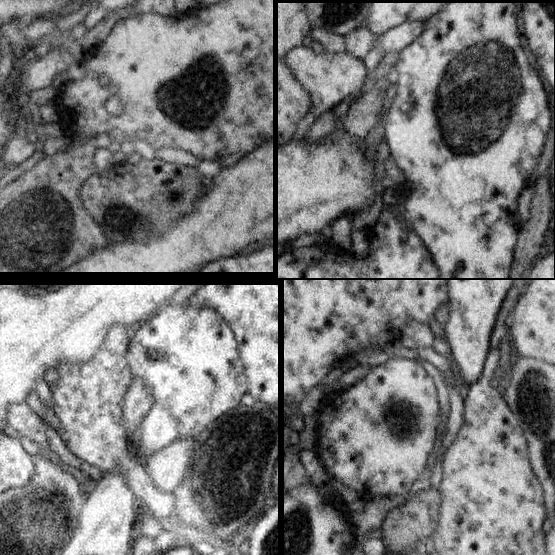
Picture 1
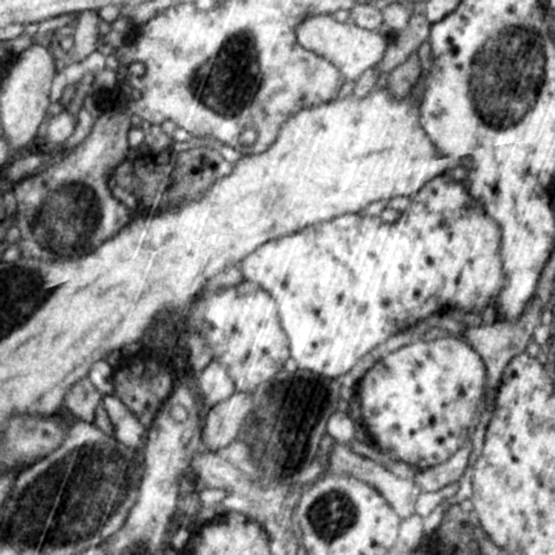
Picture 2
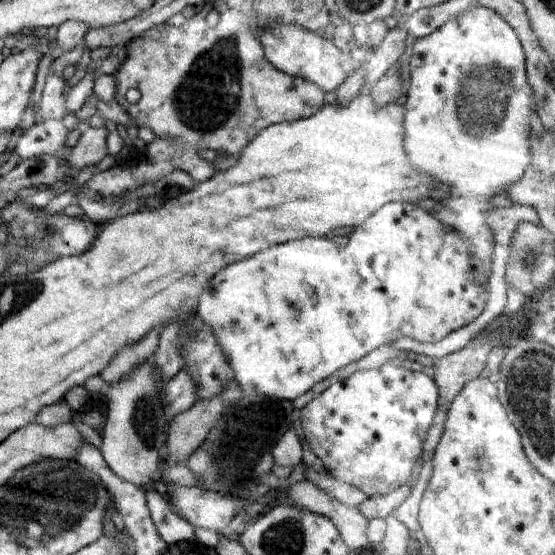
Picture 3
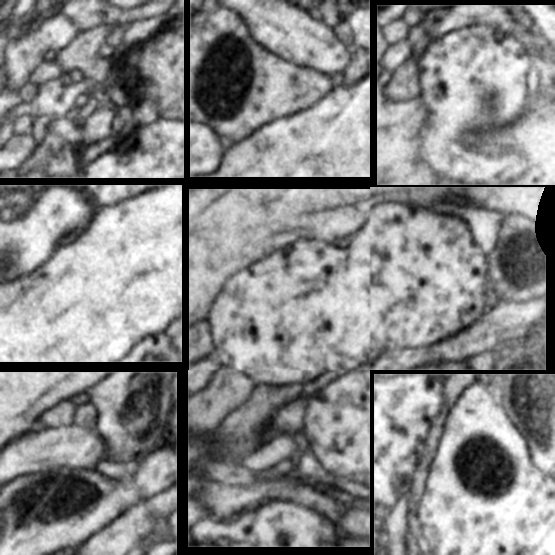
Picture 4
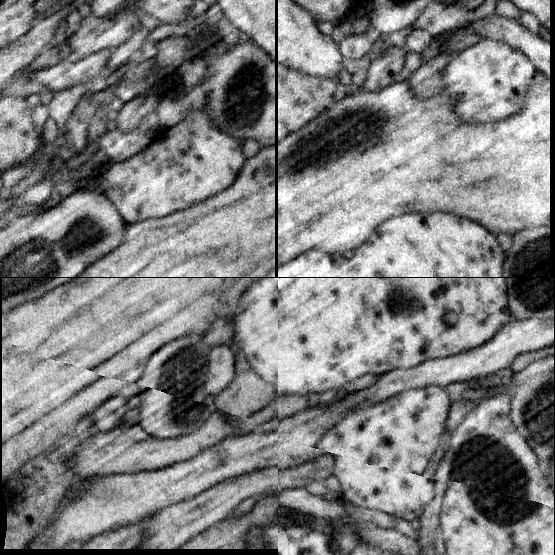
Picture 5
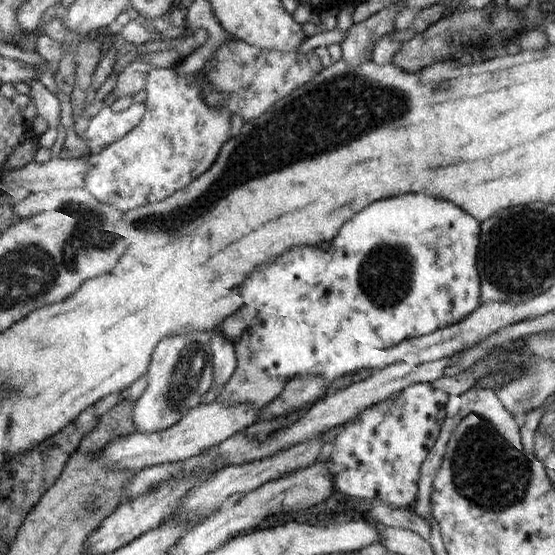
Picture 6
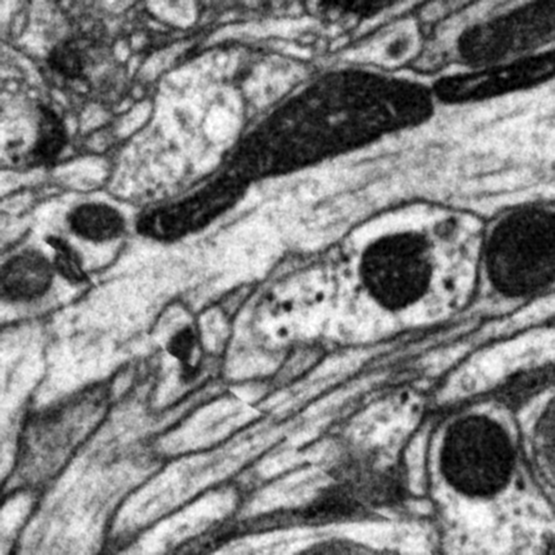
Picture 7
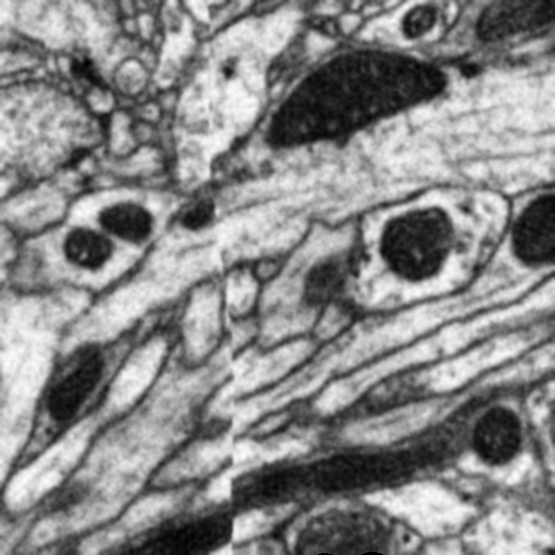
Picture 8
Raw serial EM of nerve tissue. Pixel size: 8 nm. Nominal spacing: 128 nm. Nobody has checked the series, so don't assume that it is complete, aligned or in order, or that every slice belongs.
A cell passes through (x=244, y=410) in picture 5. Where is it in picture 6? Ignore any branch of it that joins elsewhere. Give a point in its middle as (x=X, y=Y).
(x=248, y=386)

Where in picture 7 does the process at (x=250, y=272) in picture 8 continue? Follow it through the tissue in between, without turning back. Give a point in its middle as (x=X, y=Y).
(x=215, y=326)

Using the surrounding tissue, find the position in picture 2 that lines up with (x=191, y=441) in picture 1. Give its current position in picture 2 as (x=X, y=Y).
(x=239, y=409)

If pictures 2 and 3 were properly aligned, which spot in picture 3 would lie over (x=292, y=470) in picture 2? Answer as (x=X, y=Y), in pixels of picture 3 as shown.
(x=244, y=495)

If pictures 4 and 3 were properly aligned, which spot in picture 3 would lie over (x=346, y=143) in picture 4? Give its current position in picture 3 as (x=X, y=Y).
(x=341, y=151)

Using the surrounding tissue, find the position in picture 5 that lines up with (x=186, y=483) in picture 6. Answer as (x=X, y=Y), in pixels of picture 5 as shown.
(x=204, y=482)

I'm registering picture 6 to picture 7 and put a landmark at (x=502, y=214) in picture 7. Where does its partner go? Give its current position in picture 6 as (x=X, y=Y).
(x=498, y=213)

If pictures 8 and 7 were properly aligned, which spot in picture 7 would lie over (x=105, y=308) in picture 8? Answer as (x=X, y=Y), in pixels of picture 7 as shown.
(x=100, y=323)

